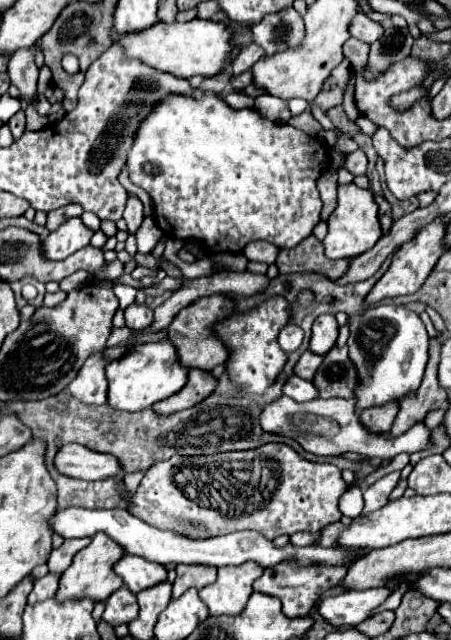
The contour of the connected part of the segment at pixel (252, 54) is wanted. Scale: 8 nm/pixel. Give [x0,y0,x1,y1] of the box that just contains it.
[232,43,265,76]

